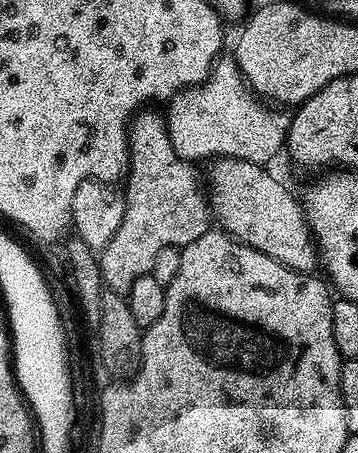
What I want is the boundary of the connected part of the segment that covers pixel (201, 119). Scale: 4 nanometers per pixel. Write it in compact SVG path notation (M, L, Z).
M230 56L216 60L204 83L183 88L167 103L166 108L168 110L164 115L172 150L191 162L199 162L208 156L227 156L269 165L269 160L278 151L283 151L292 118L287 109L265 106L251 91L238 64Z

